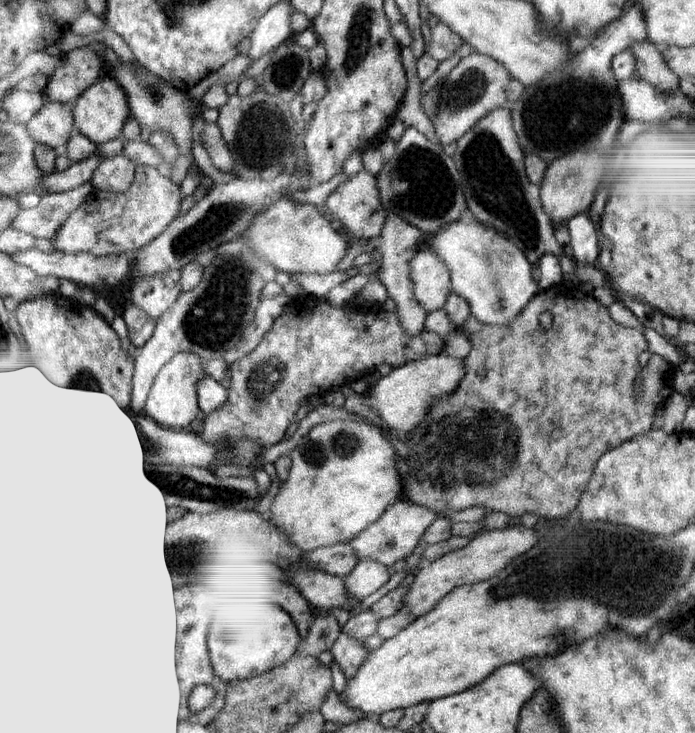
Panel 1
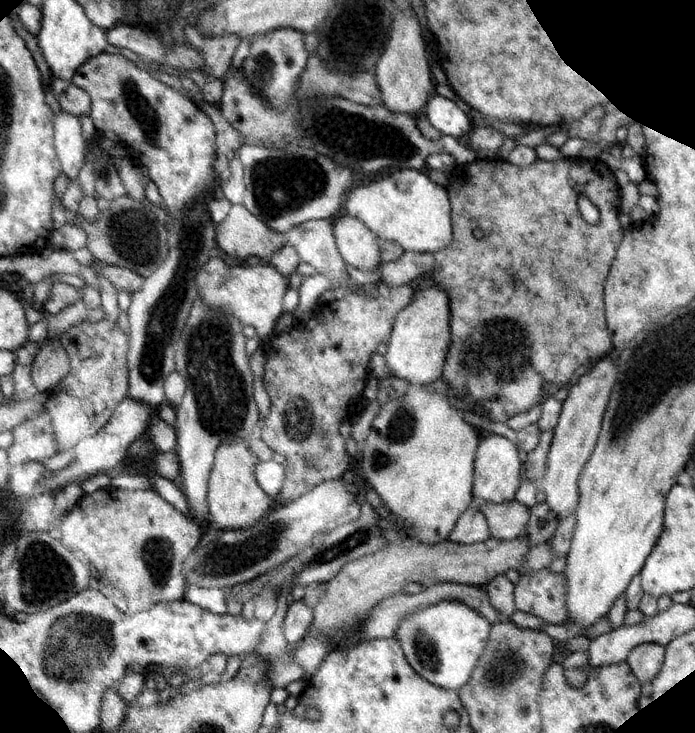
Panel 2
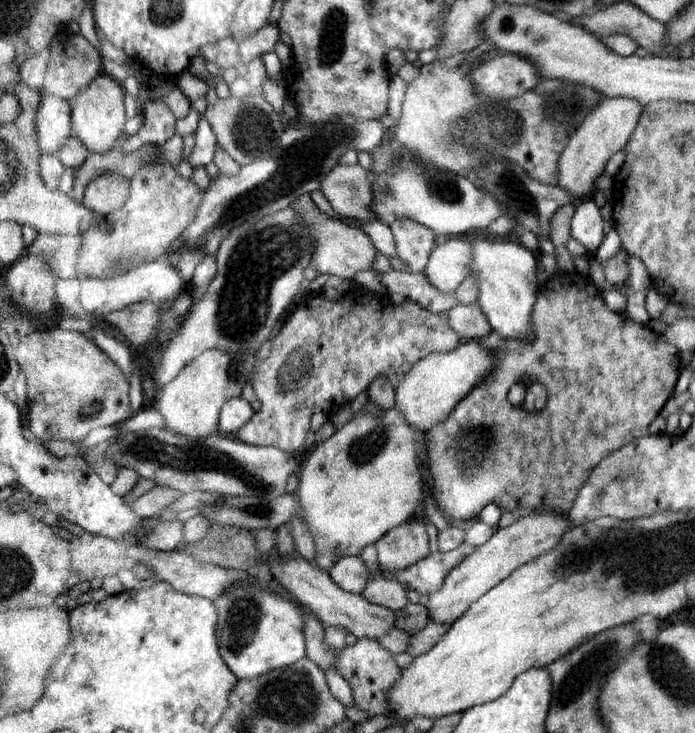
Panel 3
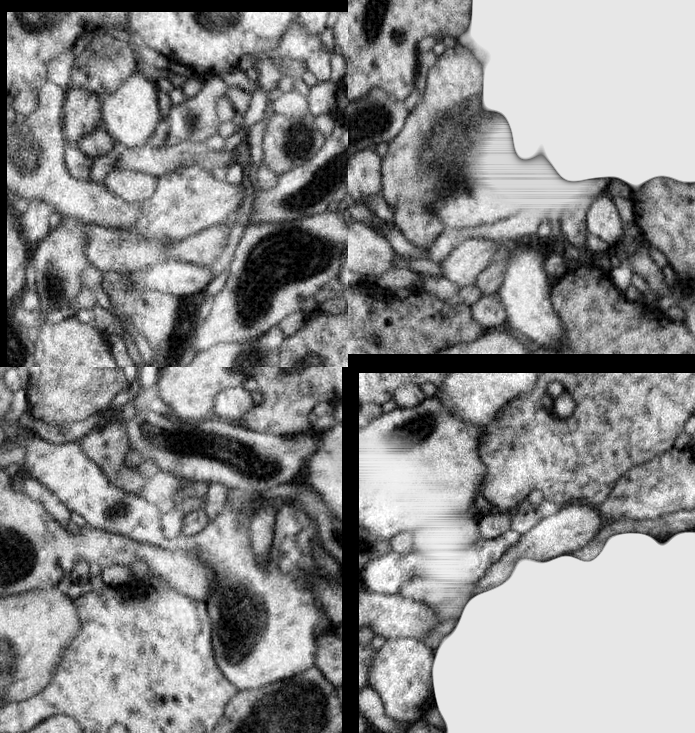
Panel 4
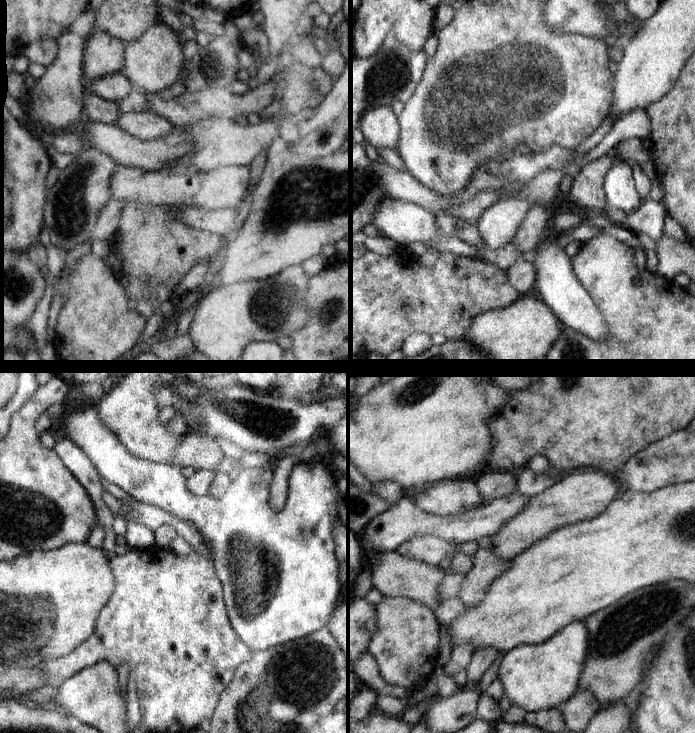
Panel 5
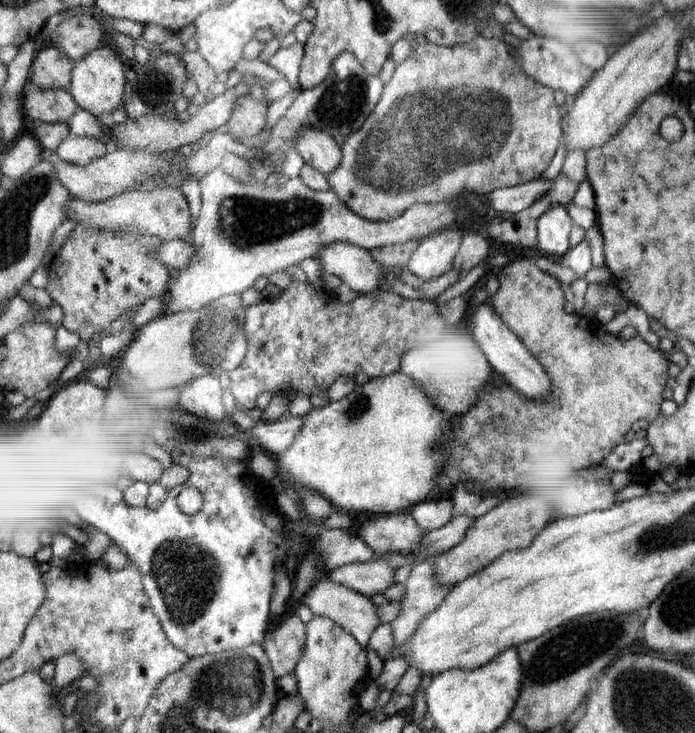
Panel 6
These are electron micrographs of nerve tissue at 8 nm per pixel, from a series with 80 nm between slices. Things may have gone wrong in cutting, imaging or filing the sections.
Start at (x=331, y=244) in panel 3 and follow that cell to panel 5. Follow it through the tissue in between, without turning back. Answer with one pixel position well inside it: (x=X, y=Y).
(x=401, y=221)

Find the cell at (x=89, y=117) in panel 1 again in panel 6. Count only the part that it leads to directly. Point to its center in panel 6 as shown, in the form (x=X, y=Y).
(x=98, y=82)

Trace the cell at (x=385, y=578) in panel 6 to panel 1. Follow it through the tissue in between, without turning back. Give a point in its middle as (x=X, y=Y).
(x=369, y=577)

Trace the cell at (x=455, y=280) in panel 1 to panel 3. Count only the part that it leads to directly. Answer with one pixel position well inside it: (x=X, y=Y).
(x=508, y=294)

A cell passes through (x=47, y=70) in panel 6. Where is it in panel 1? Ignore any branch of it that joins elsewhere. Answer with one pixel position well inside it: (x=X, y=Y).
(x=53, y=126)

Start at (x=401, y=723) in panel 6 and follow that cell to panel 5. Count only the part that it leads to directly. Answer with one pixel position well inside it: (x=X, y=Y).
(x=450, y=714)

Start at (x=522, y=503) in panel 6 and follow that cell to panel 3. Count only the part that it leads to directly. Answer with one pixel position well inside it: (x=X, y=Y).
(x=535, y=535)

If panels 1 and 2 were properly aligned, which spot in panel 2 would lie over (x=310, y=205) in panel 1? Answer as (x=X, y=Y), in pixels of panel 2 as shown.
(x=216, y=261)

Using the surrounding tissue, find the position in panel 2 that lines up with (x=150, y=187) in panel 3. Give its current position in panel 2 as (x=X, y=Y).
(x=84, y=340)

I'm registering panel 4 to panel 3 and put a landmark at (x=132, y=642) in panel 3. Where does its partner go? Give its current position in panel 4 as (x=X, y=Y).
(x=129, y=638)

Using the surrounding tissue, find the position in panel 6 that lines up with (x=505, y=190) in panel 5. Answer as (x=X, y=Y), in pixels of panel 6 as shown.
(x=437, y=226)

